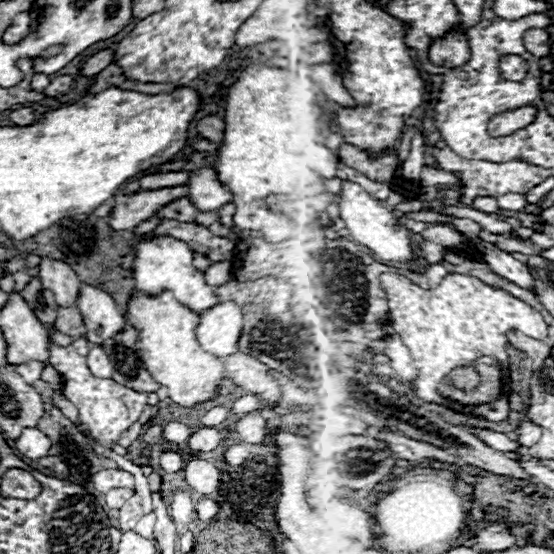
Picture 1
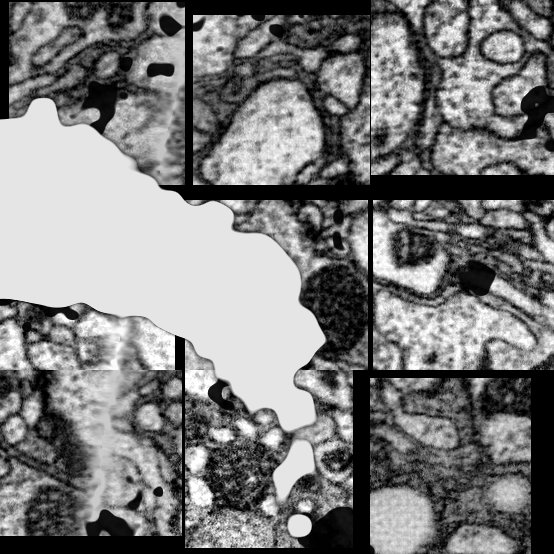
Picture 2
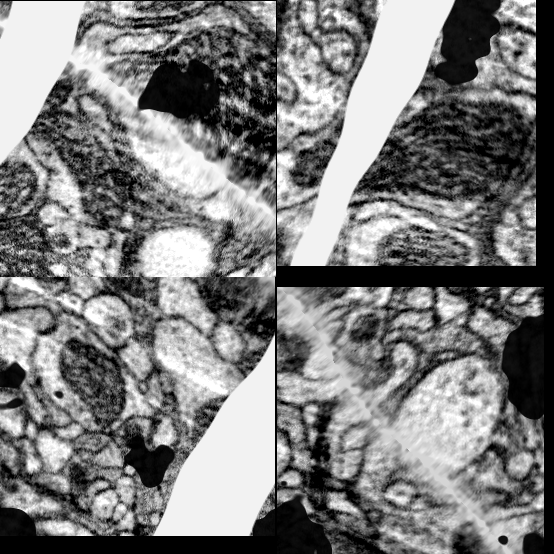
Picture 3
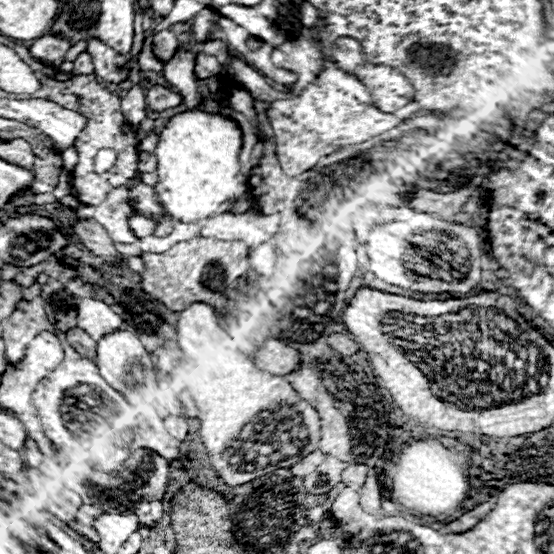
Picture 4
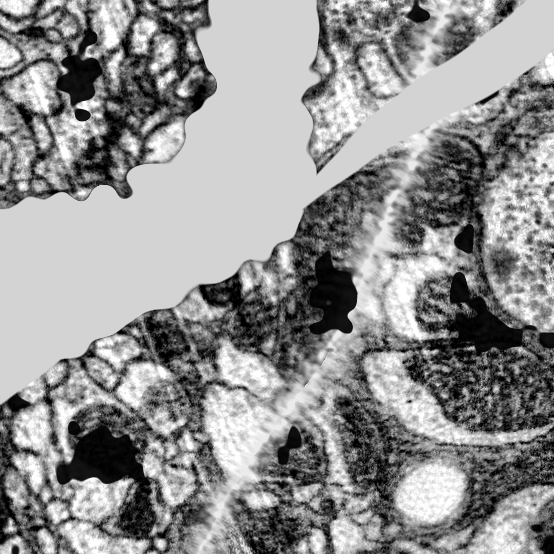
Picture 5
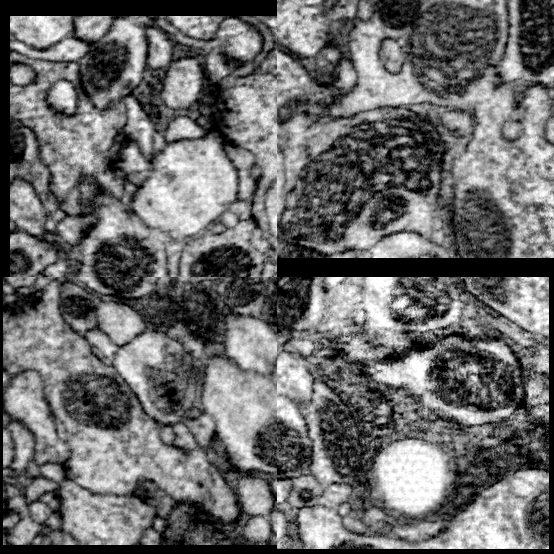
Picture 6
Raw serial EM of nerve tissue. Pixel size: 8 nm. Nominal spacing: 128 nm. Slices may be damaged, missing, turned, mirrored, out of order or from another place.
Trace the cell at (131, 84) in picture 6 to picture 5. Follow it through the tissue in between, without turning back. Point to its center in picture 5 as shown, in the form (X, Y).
(111, 23)

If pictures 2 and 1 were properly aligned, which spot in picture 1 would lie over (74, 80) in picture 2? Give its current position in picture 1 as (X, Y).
(65, 88)

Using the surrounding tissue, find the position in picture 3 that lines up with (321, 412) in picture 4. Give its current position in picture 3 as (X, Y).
(54, 174)

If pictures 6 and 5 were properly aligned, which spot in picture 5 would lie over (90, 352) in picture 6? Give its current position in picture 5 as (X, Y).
(96, 392)

